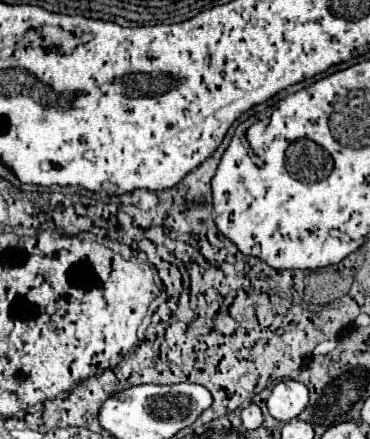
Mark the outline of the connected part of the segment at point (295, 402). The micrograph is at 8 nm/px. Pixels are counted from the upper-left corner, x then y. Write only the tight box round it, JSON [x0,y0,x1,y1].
[267,379,309,423]

